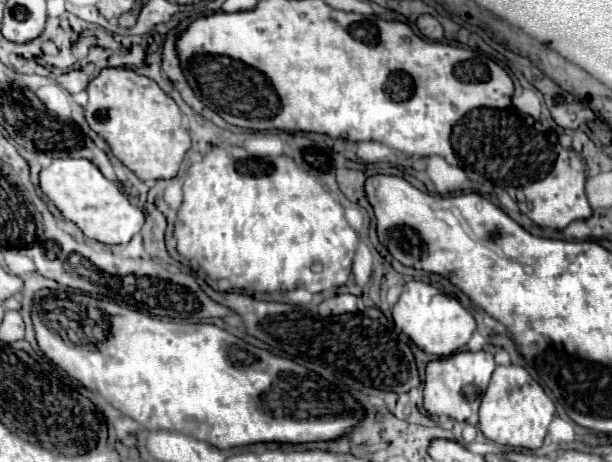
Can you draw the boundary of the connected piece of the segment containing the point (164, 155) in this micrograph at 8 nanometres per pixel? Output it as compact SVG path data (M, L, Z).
M104 69L88 85L88 105L84 107L88 125L106 141L118 157L142 181L176 177L180 163L190 149L190 135L184 127L178 105L156 85L128 69Z

